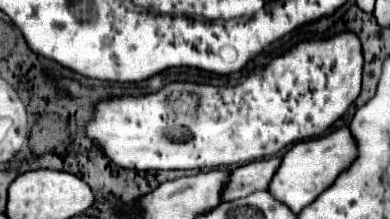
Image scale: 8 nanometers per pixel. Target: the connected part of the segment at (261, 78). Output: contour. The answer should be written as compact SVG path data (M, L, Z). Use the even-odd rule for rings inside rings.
M340 32L328 38L306 38L298 44L294 44L290 50L286 50L282 56L274 58L272 62L268 62L264 68L254 68L240 84L236 86L208 86L208 84L198 84L198 82L168 82L162 90L152 92L152 94L144 94L144 96L114 96L114 98L104 98L100 102L96 102L94 106L94 114L90 116L90 120L84 126L84 136L96 144L96 148L100 148L104 152L104 156L120 166L120 168L128 168L128 170L138 170L138 172L146 172L146 170L202 170L202 168L220 168L220 166L240 166L248 164L252 160L260 160L260 158L270 158L274 154L278 154L282 148L306 140L306 138L314 138L314 136L322 136L346 110L350 104L354 104L354 100L360 96L362 90L362 66L364 66L364 56L362 56L362 42L358 38L356 32Z

